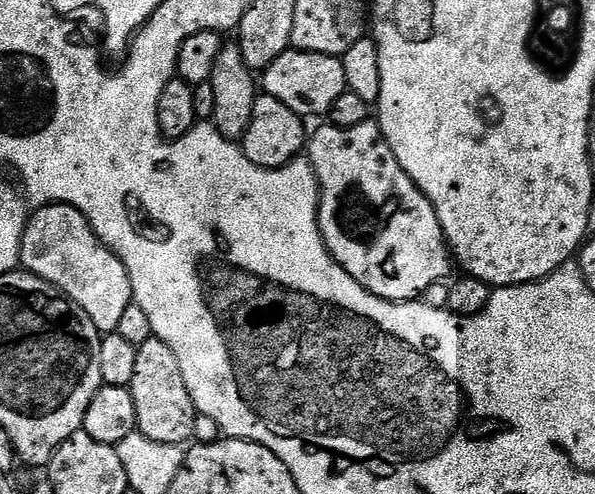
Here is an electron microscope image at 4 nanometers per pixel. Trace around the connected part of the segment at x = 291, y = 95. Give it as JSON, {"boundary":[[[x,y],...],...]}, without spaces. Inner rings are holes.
{"boundary":[[[289,47],[270,67],[263,70],[262,89],[265,94],[290,107],[290,111],[299,113],[301,118],[323,118],[330,107],[334,107],[334,99],[342,95],[348,88],[346,71],[342,71],[342,60],[321,53],[307,53],[301,49]]]}

